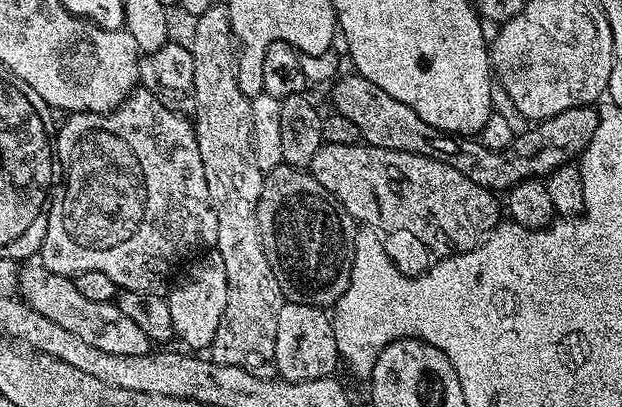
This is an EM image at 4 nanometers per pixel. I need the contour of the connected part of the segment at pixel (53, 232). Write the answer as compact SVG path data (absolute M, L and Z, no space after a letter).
M139 87L108 113L73 113L66 119L68 121L58 126L54 136L57 165L60 170L63 168L63 186L60 189L58 186L57 192L52 196L45 239L38 251L41 263L46 269L72 279L85 271L101 271L104 275L109 275L109 279L113 279L113 283L120 290L151 291L174 265L182 266L190 253L198 254L214 246L217 239L217 215L215 208L211 206L209 187L205 183L205 167L201 163L201 151L197 147L195 131L192 122L184 114L175 113L165 107L165 103L161 103L161 99L157 99L157 95L150 93L146 87Z

